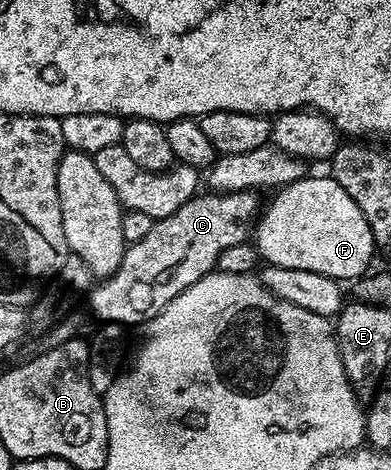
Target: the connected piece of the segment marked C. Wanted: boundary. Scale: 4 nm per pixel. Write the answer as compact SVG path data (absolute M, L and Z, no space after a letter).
M207 191L207 194L205 193L191 197L189 203L177 207L173 215L165 215L156 219L153 228L149 230L149 235L137 239L137 243L124 248L121 267L117 267L112 277L102 278L89 293L91 313L96 317L96 322L130 327L130 325L139 324L142 326L152 321L170 301L177 299L181 291L193 287L197 279L201 279L218 266L219 256L221 251L225 251L225 247L234 247L236 243L246 241L252 236L253 226L261 212L261 201L259 205L258 199L255 198L258 196L254 192Z

